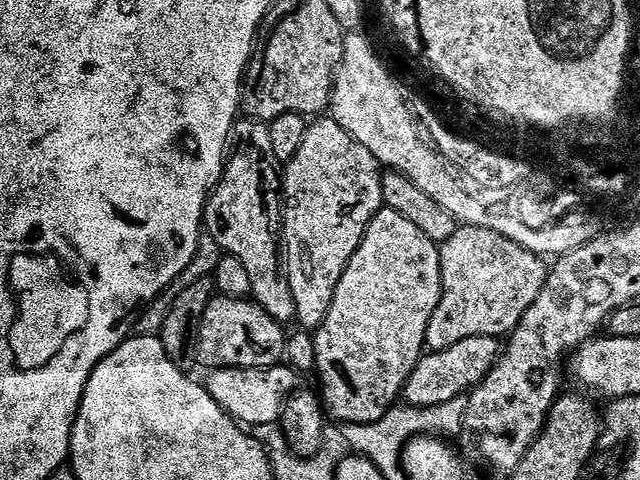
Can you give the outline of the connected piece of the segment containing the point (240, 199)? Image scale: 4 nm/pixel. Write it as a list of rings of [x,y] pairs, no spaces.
[[[238,119],[233,122],[229,133],[229,149],[225,171],[217,188],[209,195],[205,205],[204,232],[219,243],[222,254],[239,259],[251,278],[251,297],[271,319],[287,323],[297,316],[295,299],[291,296],[291,287],[285,280],[283,272],[283,253],[279,248],[279,230],[283,225],[283,202],[279,196],[279,162],[275,159],[275,151],[271,151],[271,135],[269,126],[264,121]]]

